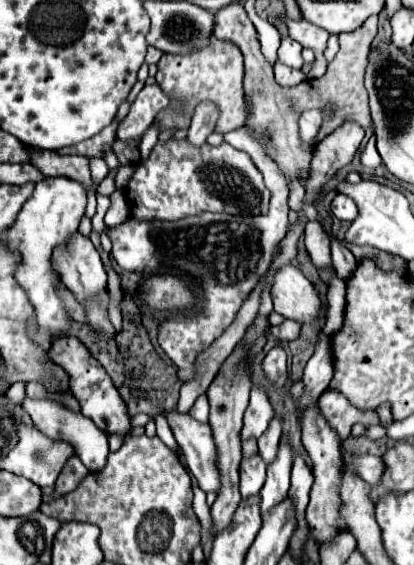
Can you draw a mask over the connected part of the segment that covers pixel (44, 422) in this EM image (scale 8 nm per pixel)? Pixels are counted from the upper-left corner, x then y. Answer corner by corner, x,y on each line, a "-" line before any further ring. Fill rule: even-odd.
27,396
21,406
31,416
33,426
41,434
45,434
51,440
63,440
63,442
73,444
77,456
83,460
83,464
87,466
89,472
99,472
105,466
105,456
107,456
105,442
107,442
107,434
103,430
99,430
87,416
83,416
81,412
71,412
71,410
59,406
57,402
51,402
51,400
45,400
45,398
35,400
35,398

